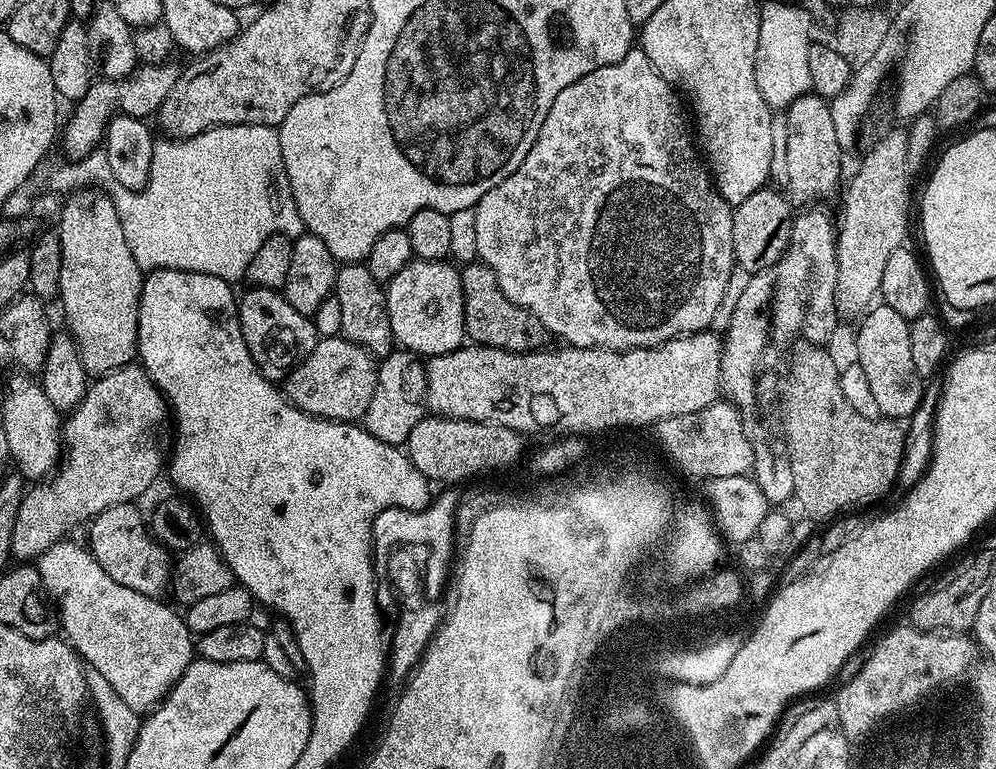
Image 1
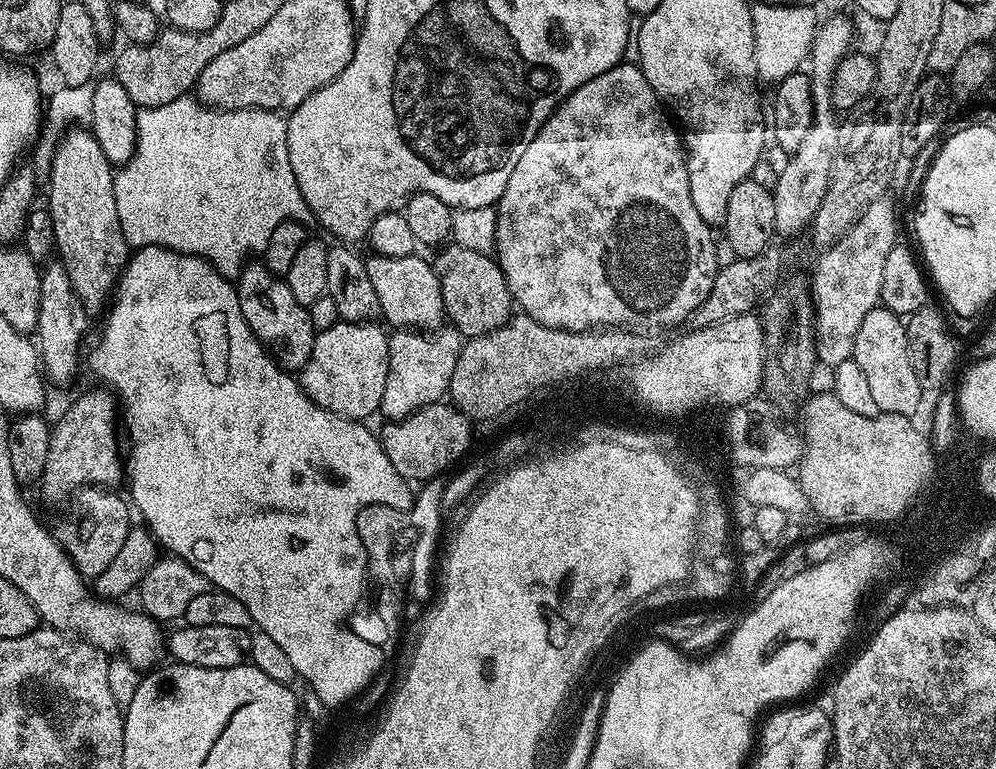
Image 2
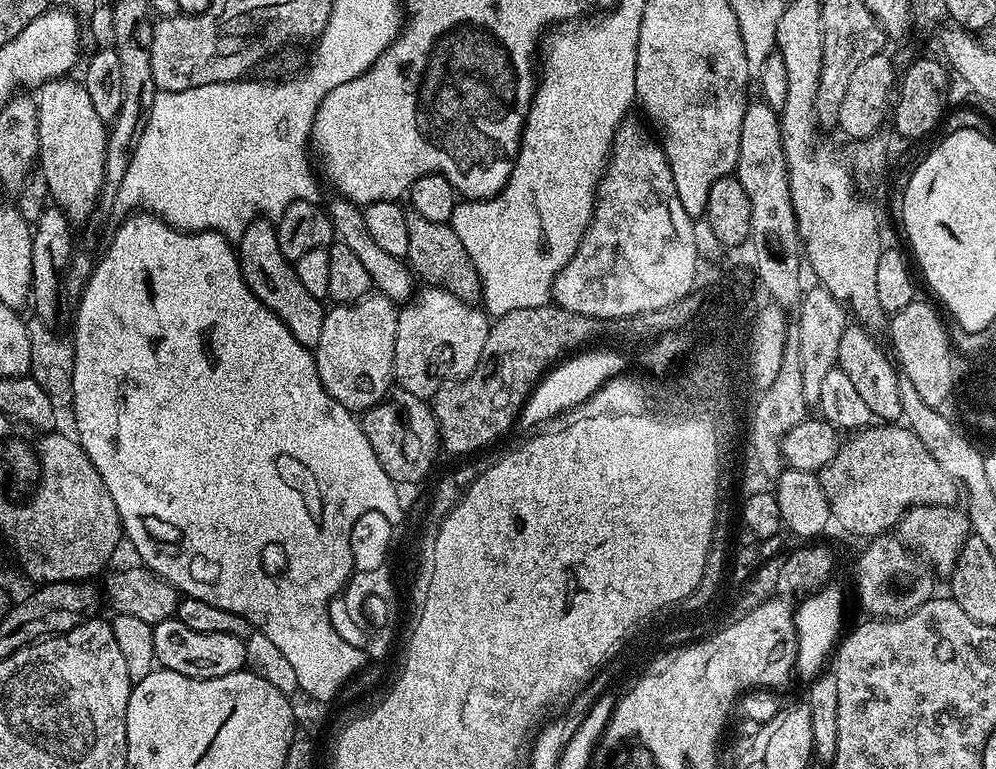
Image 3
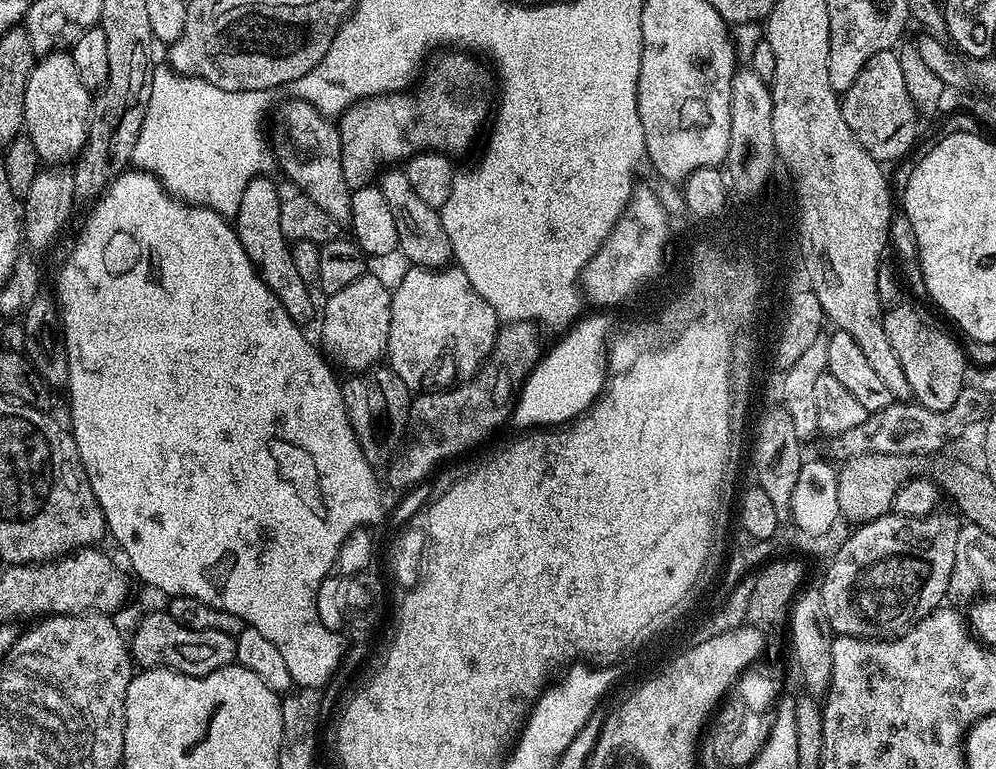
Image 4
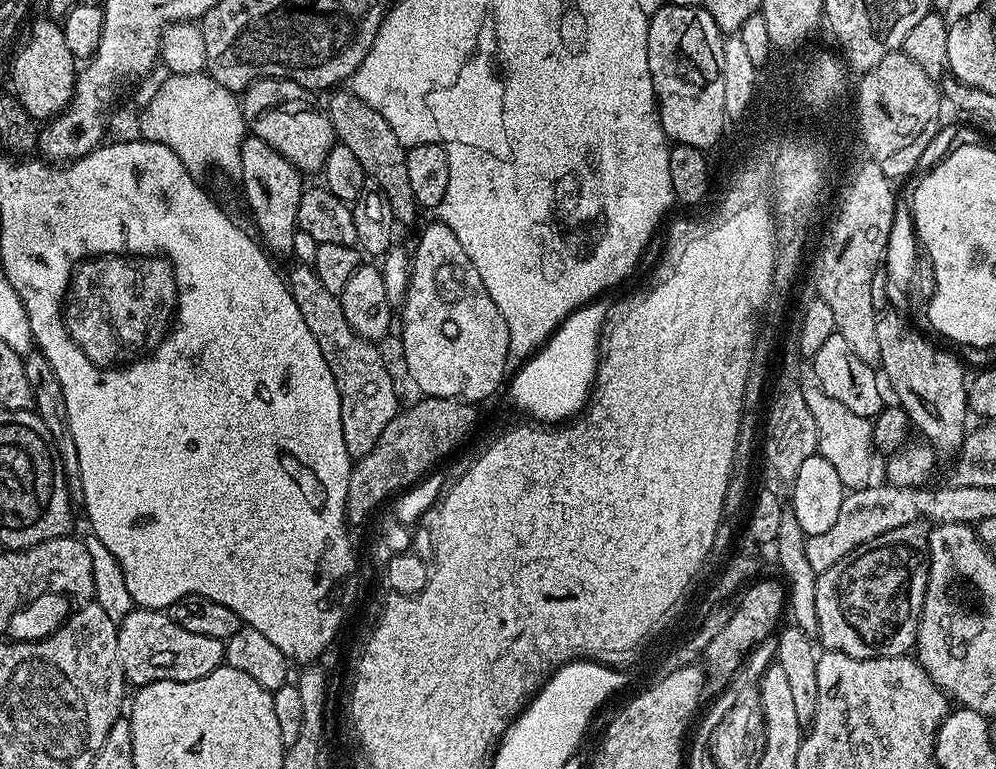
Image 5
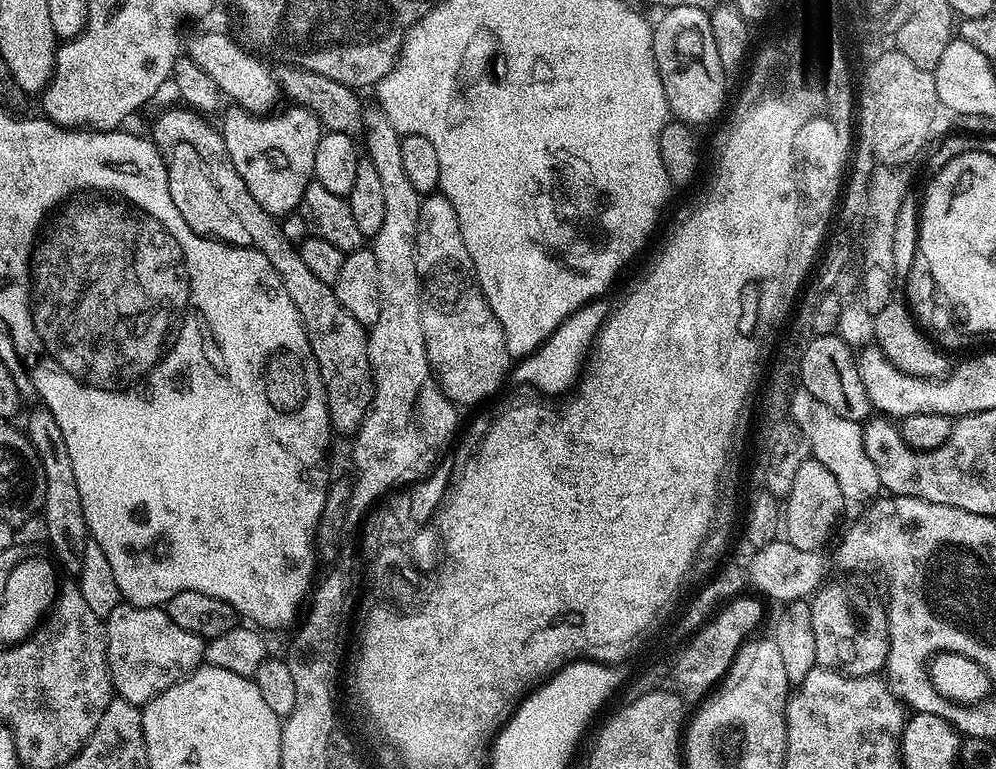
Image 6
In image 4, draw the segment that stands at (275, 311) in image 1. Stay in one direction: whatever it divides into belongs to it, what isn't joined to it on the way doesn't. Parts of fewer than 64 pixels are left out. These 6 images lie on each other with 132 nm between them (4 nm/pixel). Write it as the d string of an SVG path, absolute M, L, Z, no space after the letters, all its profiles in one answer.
M267 175L255 176L246 186L242 194L242 202L238 206L234 217L234 227L250 262L256 267L256 273L266 282L266 286L282 302L286 309L286 314L294 318L297 324L307 325L307 320L312 315L317 315L318 304L312 301L313 289L306 282L302 282L298 270L294 267L292 257L292 244L282 234L282 210L280 201L282 193L276 189L276 184L272 180L267 180Z

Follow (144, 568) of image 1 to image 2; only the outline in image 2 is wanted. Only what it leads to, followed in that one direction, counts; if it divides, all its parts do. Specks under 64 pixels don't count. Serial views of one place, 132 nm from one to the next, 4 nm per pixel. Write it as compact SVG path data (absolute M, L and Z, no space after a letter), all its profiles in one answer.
M85 486L81 488L70 500L70 503L76 507L76 516L72 512L66 513L57 522L56 530L54 528L55 540L60 543L64 553L72 559L72 565L85 578L95 578L98 574L102 574L102 570L106 570L106 566L110 566L110 562L114 562L114 557L118 555L118 550L122 550L122 546L126 542L126 534L130 527L130 521L128 521L130 504L123 495L120 497L118 493L119 491L99 486Z

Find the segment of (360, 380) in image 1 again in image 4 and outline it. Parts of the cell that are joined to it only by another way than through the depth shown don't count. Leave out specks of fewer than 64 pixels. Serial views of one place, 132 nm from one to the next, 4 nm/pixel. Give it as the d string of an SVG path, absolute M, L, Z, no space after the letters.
M365 274L358 282L350 282L338 294L327 297L322 304L324 321L320 332L324 335L323 347L333 352L348 370L363 370L379 365L385 359L390 338L390 306L392 294L389 285L384 285L378 277Z

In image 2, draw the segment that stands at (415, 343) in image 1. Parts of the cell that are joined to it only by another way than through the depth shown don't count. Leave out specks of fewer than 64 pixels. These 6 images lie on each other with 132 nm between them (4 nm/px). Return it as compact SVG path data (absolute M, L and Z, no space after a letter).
M420 254L390 258L389 256L369 255L365 259L366 274L378 293L380 316L388 319L396 330L428 330L445 323L446 313L440 278L436 269L420 257Z

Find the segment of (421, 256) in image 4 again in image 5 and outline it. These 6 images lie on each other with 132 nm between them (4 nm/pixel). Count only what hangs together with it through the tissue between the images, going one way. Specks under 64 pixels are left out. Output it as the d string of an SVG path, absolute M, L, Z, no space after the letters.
M336 90L332 94L328 104L326 103L326 111L337 141L346 145L353 152L354 158L362 162L365 177L379 188L390 202L397 225L414 223L418 205L410 190L410 177L406 171L408 153L405 145L400 144L398 138L394 138L390 122L386 122L386 118L382 118L382 114L374 110L374 106L366 106L366 102L362 102L362 98L358 98L350 90Z

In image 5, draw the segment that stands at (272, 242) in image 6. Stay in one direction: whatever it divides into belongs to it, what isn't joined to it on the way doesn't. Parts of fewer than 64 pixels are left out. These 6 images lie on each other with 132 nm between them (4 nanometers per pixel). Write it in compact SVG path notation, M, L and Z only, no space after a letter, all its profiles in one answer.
M311 266L295 267L286 272L288 287L292 290L294 302L298 302L302 319L306 326L310 326L310 334L314 334L318 342L318 350L322 350L322 358L326 358L326 366L332 368L342 406L342 438L346 438L346 450L353 458L365 456L374 450L382 430L386 430L396 413L401 411L396 384L384 365L383 354L376 349L379 347L359 336L350 322L346 322L339 295L326 290L326 286L318 282L318 274Z

